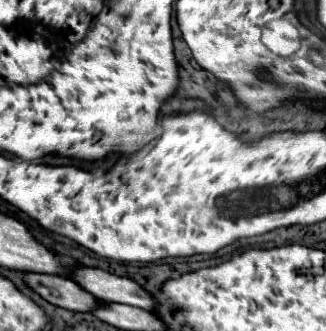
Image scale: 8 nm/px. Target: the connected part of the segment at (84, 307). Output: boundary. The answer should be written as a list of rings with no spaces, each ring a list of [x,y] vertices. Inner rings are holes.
[[[26,274],[24,280],[44,300],[60,308],[68,308],[74,312],[92,312],[100,304],[96,296],[80,288],[72,278],[50,276],[50,274]]]

